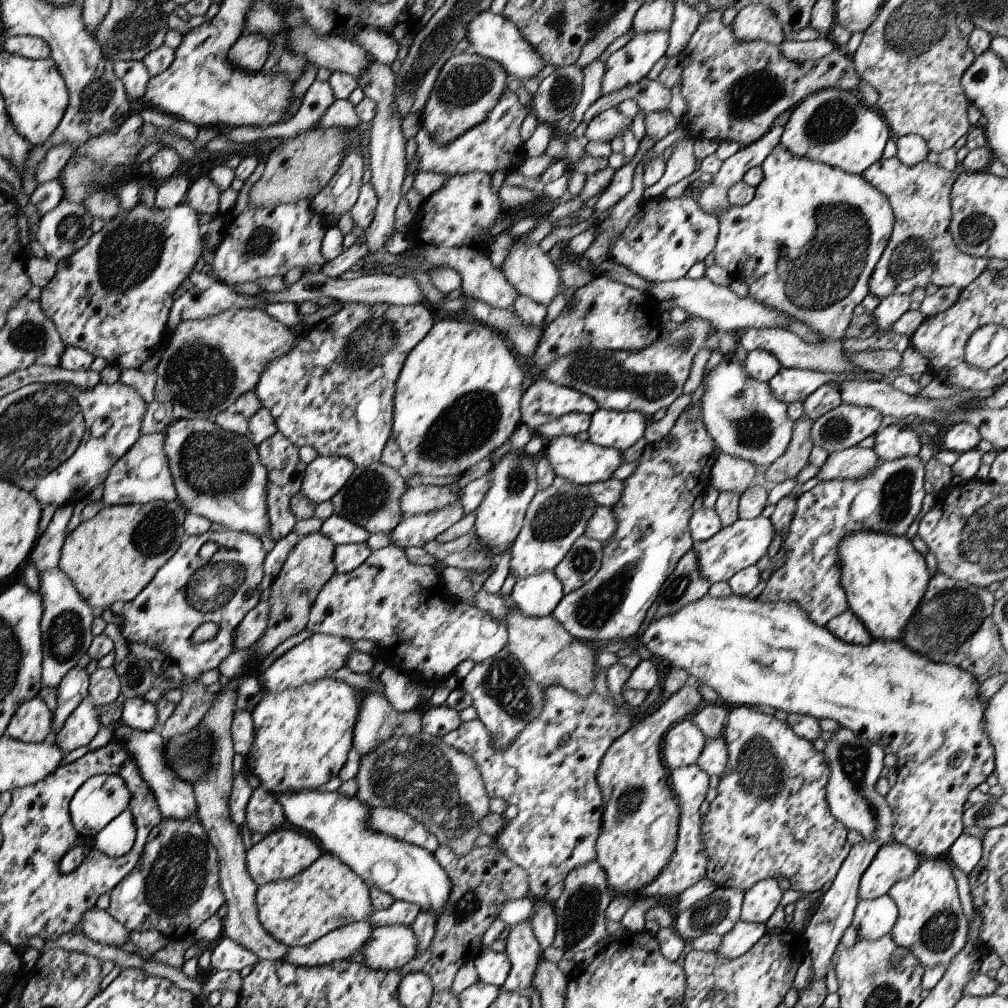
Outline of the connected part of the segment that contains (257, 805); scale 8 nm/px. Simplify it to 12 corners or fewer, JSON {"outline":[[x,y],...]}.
{"outline":[[263,786],[252,792],[245,821],[268,835],[287,820],[276,797]]}

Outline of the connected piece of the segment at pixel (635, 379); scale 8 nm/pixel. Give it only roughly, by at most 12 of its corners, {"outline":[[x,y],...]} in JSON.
{"outline":[[710,322],[642,350],[560,354],[542,378],[654,417],[682,395]]}

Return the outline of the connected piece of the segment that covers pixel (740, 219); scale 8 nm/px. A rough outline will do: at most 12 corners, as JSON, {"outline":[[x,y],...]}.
{"outline":[[782,144],[714,262],[849,344],[895,226],[860,174]]}

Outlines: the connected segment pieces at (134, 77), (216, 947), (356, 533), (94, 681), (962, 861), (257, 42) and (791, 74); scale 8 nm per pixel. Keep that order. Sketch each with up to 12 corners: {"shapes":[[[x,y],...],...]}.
{"shapes":[[[141,61],[114,63],[128,98],[144,106],[150,76]],[[223,937],[212,945],[213,972],[240,973],[260,962],[254,952]],[[336,513],[320,532],[336,547],[363,544],[371,536]],[[114,667],[97,668],[89,676],[87,700],[110,704],[121,694]],[[962,834],[945,858],[967,874],[982,858],[980,839]],[[262,34],[243,36],[232,46],[232,68],[260,72],[270,42]],[[722,10],[679,55],[680,123],[749,146],[817,91],[858,92],[839,47],[794,62]]]}

